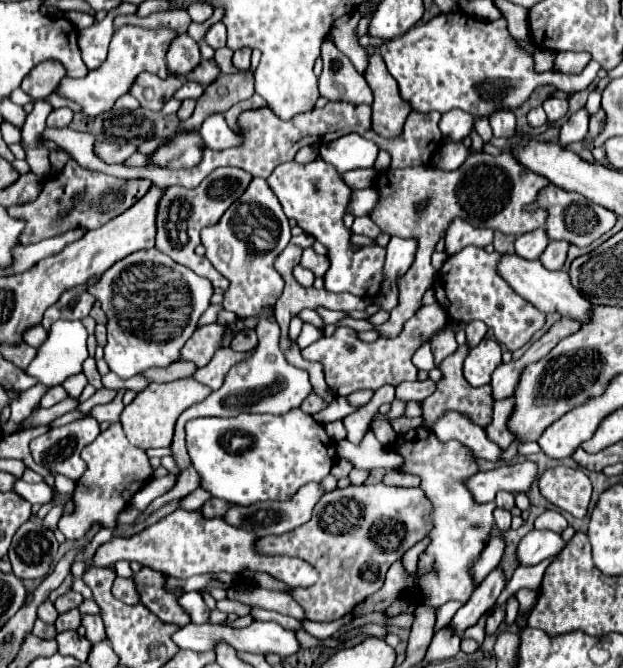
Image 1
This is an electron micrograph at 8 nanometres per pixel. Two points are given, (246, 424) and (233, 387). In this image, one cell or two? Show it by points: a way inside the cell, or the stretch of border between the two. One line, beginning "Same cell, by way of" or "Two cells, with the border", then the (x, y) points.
Two cells, with the border (187, 421), (197, 417), (217, 416), (229, 418), (240, 416), (241, 413), (282, 415), (283, 413), (288, 413), (291, 409), (298, 408)

